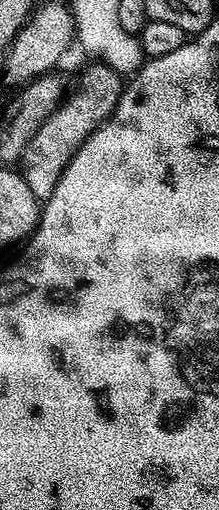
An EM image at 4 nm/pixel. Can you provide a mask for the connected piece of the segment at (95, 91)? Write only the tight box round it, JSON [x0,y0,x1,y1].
[19,64,123,200]

